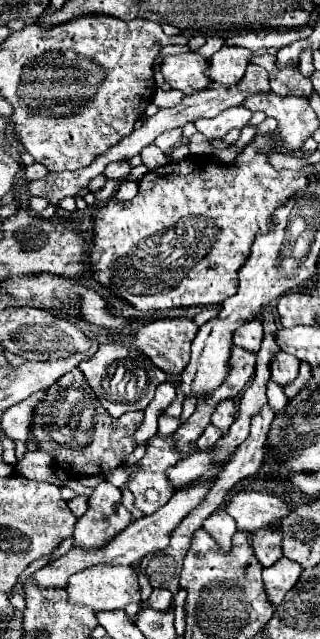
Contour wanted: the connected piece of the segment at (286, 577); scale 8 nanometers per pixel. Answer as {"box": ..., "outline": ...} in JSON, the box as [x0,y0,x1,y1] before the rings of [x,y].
{"box":[262,557,302,605],"outline":[[[282,557],[276,565],[266,567],[262,571],[262,581],[266,587],[266,595],[270,597],[272,605],[278,605],[284,595],[294,587],[294,583],[298,581],[302,573],[302,567],[298,567],[298,563]]]}

